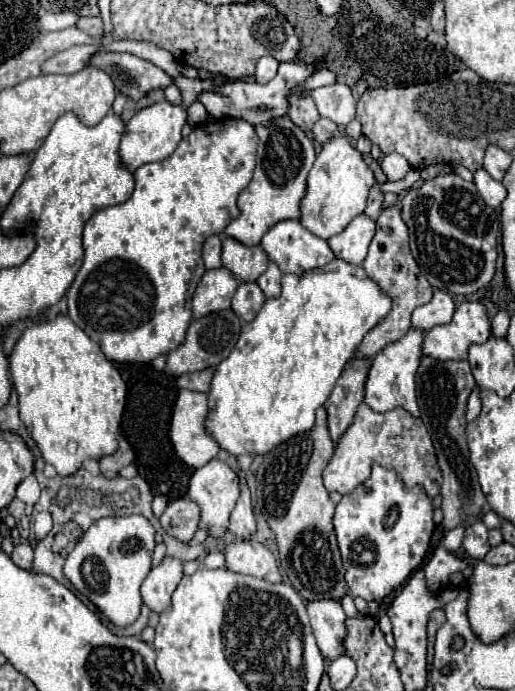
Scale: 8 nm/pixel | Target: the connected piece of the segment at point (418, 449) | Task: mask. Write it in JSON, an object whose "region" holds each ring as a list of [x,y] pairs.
{"region":[[[361,404],[357,408],[353,424],[347,428],[343,438],[339,440],[331,462],[323,470],[325,488],[329,492],[349,494],[371,476],[373,464],[393,470],[405,488],[423,486],[429,498],[435,498],[439,494],[443,474],[437,464],[433,442],[421,418],[411,416],[405,408],[395,408],[385,414],[379,414],[367,408],[367,404]]]}

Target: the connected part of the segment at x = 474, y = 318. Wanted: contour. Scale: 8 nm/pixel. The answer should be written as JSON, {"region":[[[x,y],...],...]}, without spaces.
{"region":[[[463,302],[455,308],[453,320],[445,326],[435,326],[429,332],[425,332],[423,338],[423,354],[431,356],[435,360],[467,360],[467,348],[471,344],[483,344],[491,336],[491,324],[487,320],[487,310],[479,302]]]}

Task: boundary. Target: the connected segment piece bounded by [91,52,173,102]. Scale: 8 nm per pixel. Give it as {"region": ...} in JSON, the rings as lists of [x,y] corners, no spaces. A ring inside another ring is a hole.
{"region":[[[97,54],[93,56],[91,66],[107,72],[117,92],[135,102],[153,88],[167,88],[169,84],[173,84],[173,78],[167,72],[133,54]]]}

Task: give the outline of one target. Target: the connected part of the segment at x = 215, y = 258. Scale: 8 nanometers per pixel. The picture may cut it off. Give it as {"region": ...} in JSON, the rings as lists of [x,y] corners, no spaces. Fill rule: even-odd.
{"region":[[[209,236],[203,244],[203,262],[207,270],[221,266],[221,236]]]}

